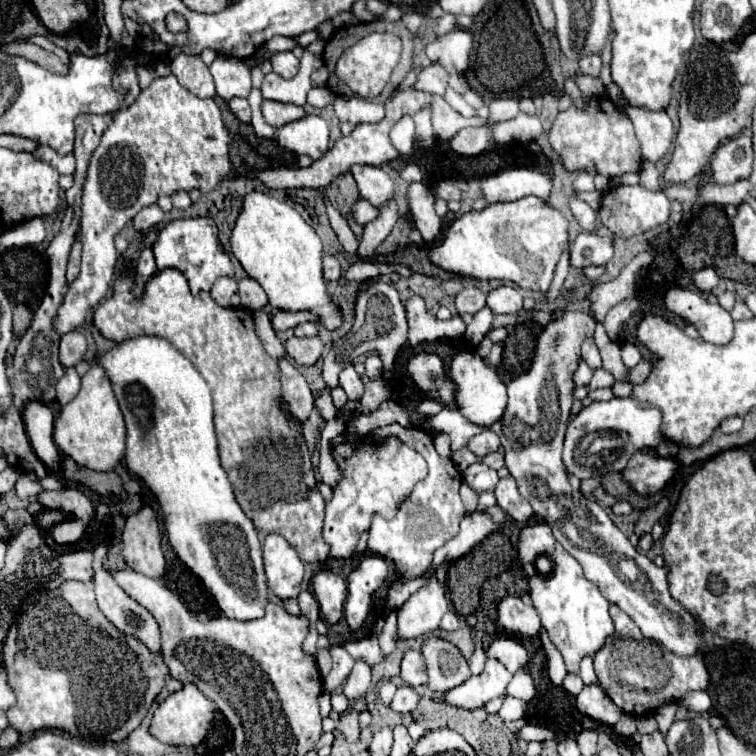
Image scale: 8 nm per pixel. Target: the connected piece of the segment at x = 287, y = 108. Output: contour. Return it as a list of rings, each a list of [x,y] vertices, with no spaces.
[[[274,100],[262,102],[262,116],[274,128],[278,128],[280,124],[288,124],[292,120],[298,120],[304,114],[306,114],[304,108],[294,106],[294,104],[282,104],[282,102],[274,102]]]

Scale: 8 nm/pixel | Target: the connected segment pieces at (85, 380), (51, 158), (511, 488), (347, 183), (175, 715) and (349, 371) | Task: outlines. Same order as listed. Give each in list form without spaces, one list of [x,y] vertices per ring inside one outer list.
[[[92,366],[82,376],[78,396],[62,408],[54,424],[54,442],[76,464],[96,472],[110,472],[124,458],[124,442],[126,442],[124,418],[112,392],[110,378],[102,366]]]
[[[40,146],[36,152],[32,152],[34,156],[40,156],[44,160],[48,160],[60,174],[74,174],[76,170],[76,160],[74,160],[74,154],[66,154],[66,156],[60,156],[56,150],[50,150],[48,146]]]
[[[512,476],[500,478],[496,490],[496,500],[498,504],[506,510],[506,514],[514,520],[514,522],[526,522],[532,516],[532,508],[528,504],[528,500],[518,492],[516,480]]]
[[[348,172],[348,174],[338,176],[338,178],[326,188],[326,194],[330,194],[330,196],[336,198],[338,210],[350,220],[350,206],[360,198],[352,174]]]
[[[186,684],[180,692],[174,692],[164,702],[160,702],[160,706],[156,708],[152,716],[150,734],[170,746],[188,746],[188,748],[192,746],[194,748],[204,740],[212,718],[214,718],[214,704],[194,684]]]
[[[353,365],[346,366],[339,374],[339,384],[349,400],[356,400],[362,396],[362,380]]]

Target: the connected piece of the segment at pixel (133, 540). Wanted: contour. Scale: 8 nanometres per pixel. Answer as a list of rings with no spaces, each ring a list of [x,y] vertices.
[[[150,506],[126,518],[122,544],[122,558],[128,568],[148,578],[164,578],[166,560],[160,548],[156,514]]]

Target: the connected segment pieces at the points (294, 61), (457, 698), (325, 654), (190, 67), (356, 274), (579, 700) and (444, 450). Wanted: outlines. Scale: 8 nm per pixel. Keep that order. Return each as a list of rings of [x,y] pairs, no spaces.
[[[276,52],[272,56],[272,72],[282,78],[294,78],[298,74],[298,58],[292,52]]]
[[[488,660],[482,674],[472,676],[460,686],[444,692],[442,702],[464,710],[484,708],[490,700],[506,694],[510,678],[512,674],[506,670],[504,664],[500,664],[498,660]]]
[[[328,648],[318,650],[314,658],[316,658],[316,666],[318,666],[320,674],[322,674],[322,676],[328,676],[328,672],[330,672],[330,668],[332,668],[332,656],[330,656]]]
[[[178,56],[172,64],[172,74],[192,94],[198,98],[212,98],[214,96],[214,82],[208,66],[200,60],[200,56]]]
[[[354,262],[346,270],[344,278],[346,278],[346,282],[364,282],[368,278],[374,278],[374,276],[380,276],[380,274],[386,274],[386,272],[398,272],[402,276],[410,276],[412,274],[410,268],[398,266],[398,264],[388,266],[388,264],[372,264],[372,262]]]
[[[584,686],[584,690],[576,696],[576,706],[584,716],[610,728],[624,716],[624,712],[598,686]]]
[[[440,434],[434,438],[434,446],[438,450],[438,454],[442,458],[450,458],[450,436],[448,434]]]

